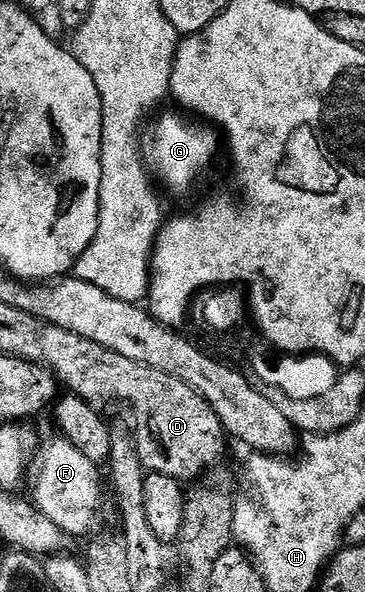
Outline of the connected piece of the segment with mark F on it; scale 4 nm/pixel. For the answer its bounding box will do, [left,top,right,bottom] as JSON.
[31,436,105,540]

